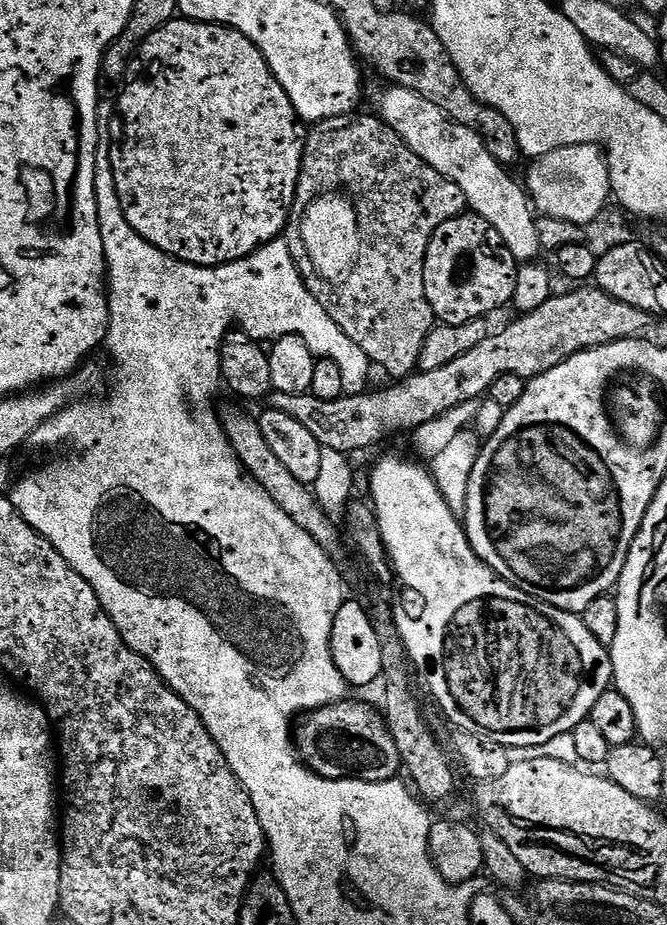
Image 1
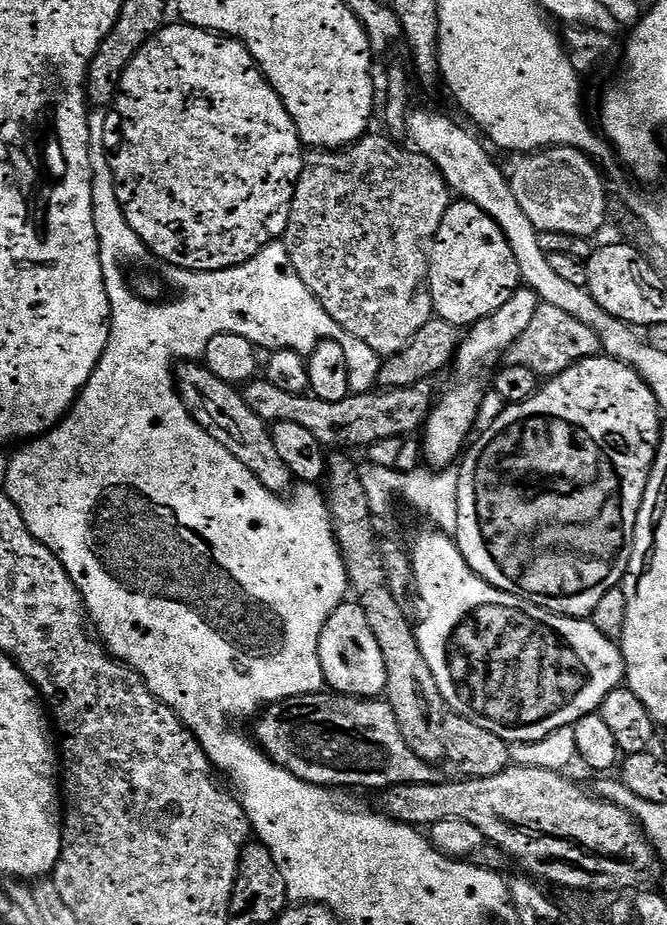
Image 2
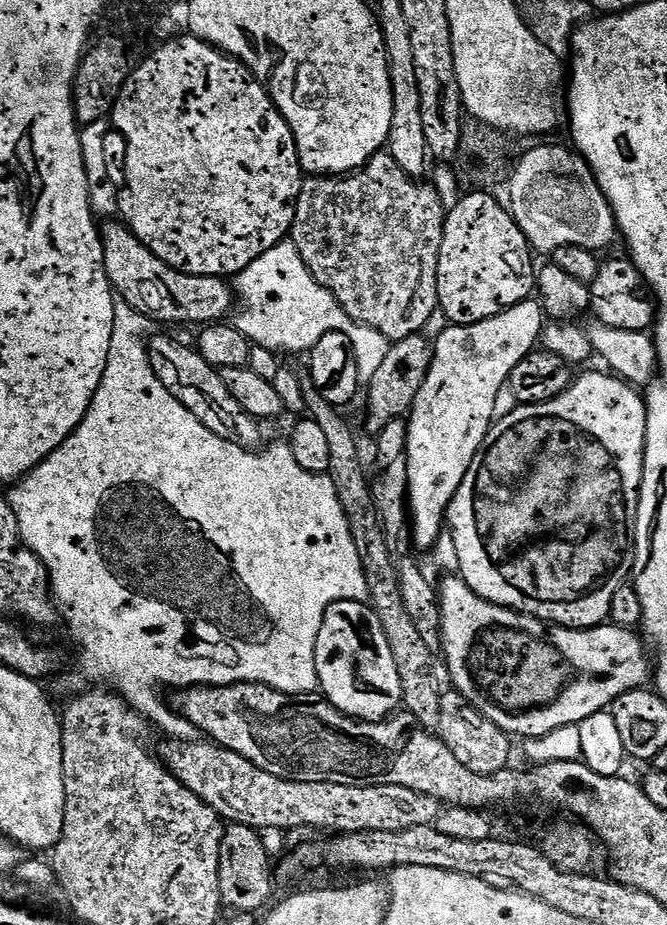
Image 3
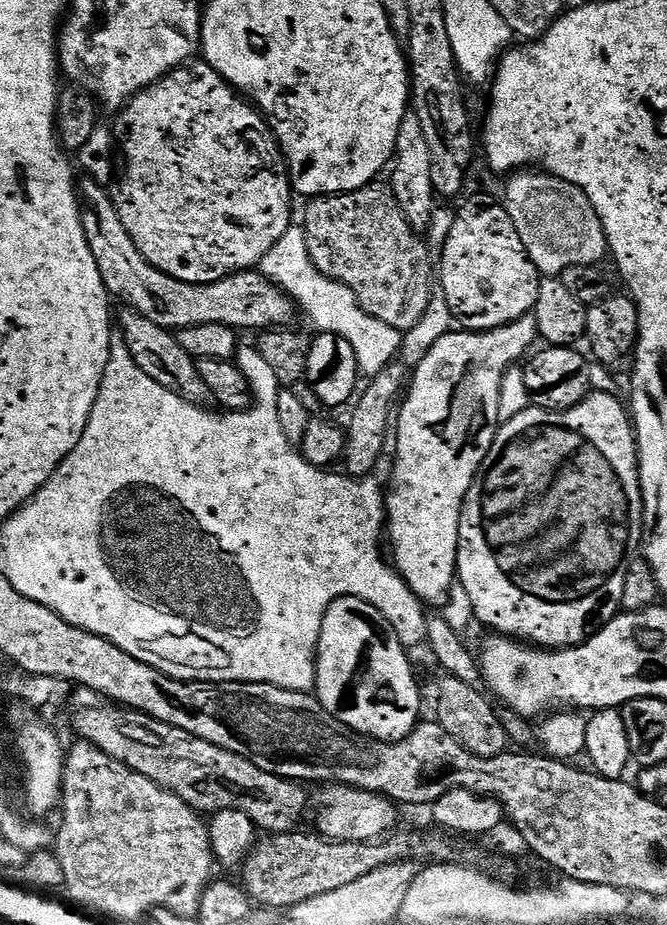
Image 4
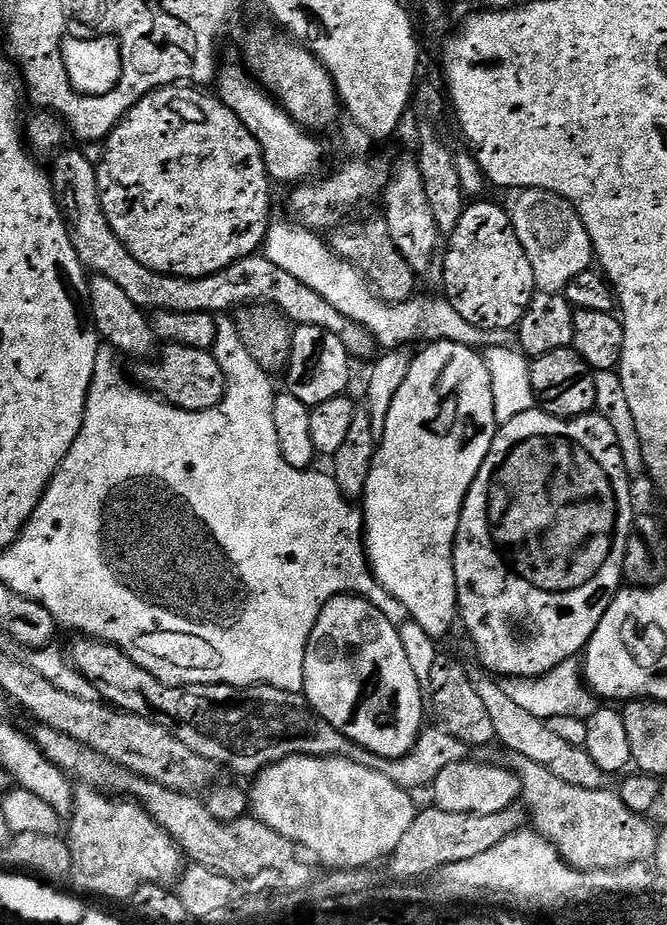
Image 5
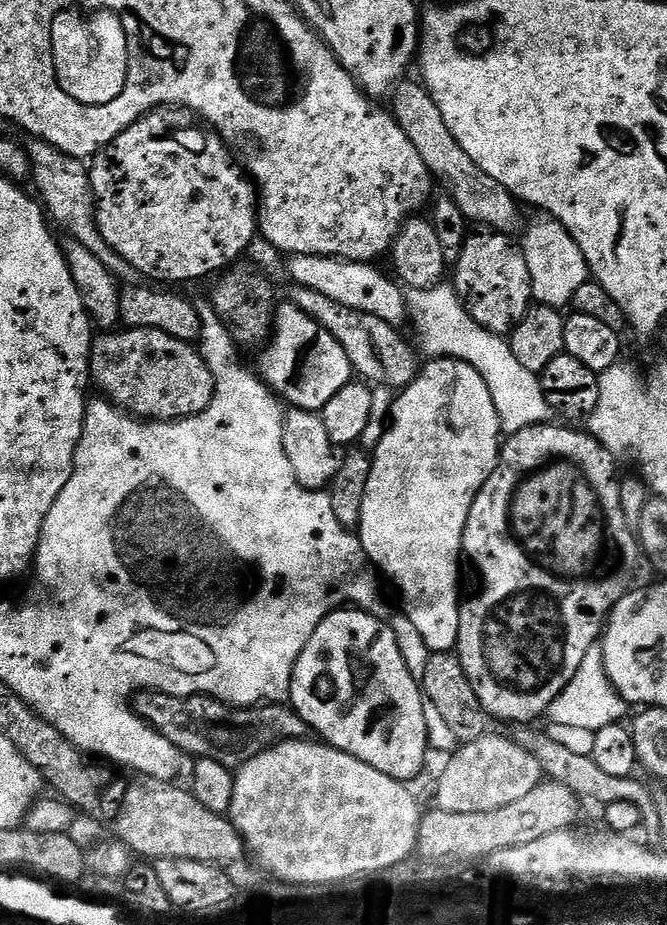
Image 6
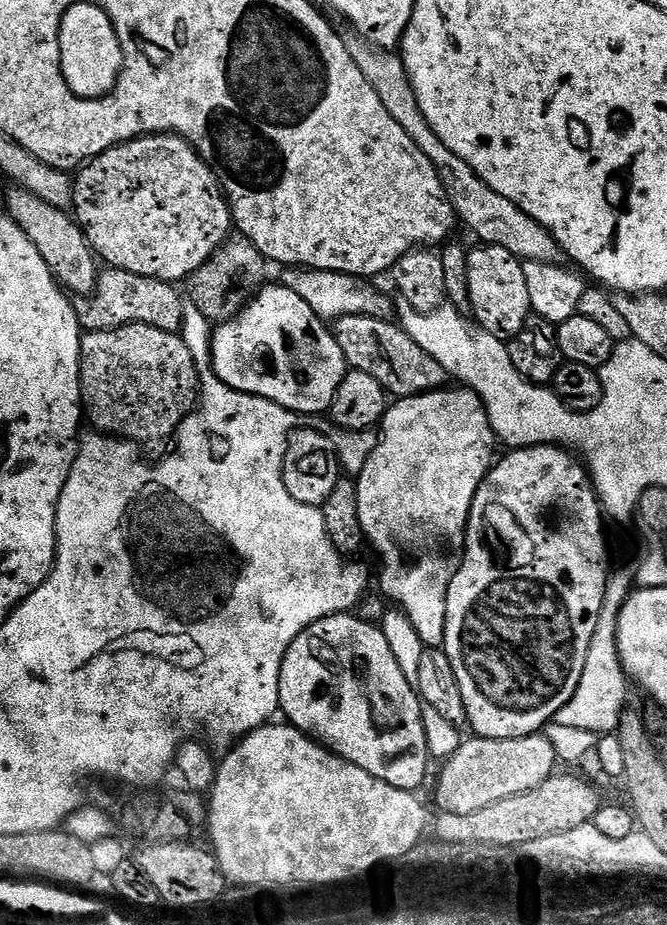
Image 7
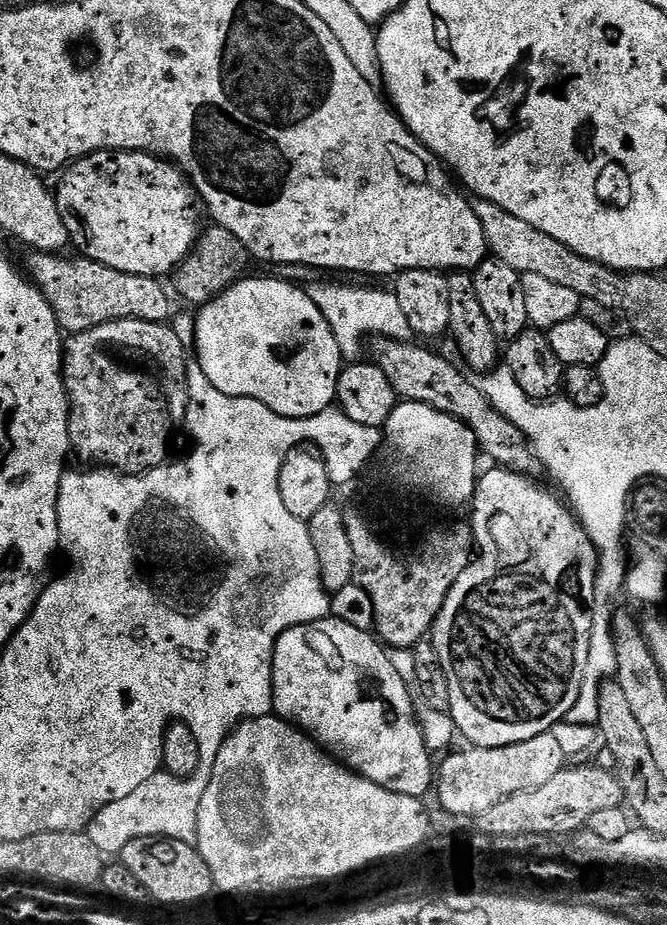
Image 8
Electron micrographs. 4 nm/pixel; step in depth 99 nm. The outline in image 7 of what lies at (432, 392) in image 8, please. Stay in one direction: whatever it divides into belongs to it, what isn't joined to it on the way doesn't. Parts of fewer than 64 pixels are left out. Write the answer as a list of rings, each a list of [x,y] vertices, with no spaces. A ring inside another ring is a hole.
[[[350,314],[340,316],[334,322],[334,335],[338,346],[342,346],[344,361],[349,369],[371,374],[382,382],[385,392],[396,398],[416,396],[419,392],[435,392],[445,387],[448,372],[400,329],[392,320],[379,320],[373,316]]]

